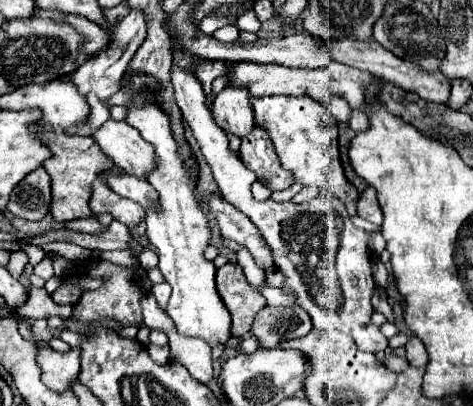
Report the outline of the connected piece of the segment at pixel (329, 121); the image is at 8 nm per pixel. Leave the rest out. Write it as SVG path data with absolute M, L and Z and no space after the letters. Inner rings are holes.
M271 95L253 99L253 109L255 109L255 123L269 131L269 137L275 143L281 165L293 171L297 183L317 185L323 197L331 193L343 203L347 201L357 203L359 193L345 179L341 167L339 147L337 147L337 123L321 103L315 103L315 99L307 95L303 97Z

